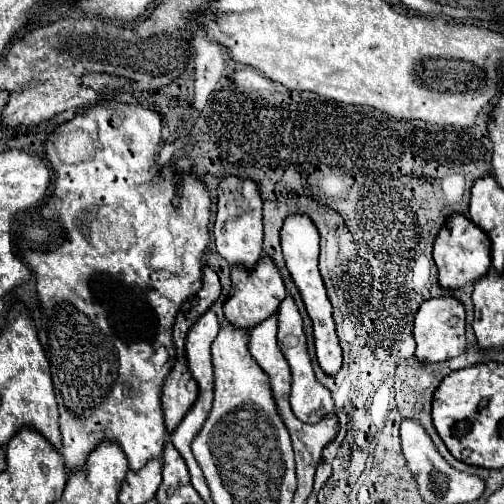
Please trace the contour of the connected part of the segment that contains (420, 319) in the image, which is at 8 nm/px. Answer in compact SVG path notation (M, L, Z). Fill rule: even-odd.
M437 297L431 301L421 303L417 315L415 315L415 327L413 337L417 343L415 357L419 363L439 363L449 361L465 351L465 309L463 305L453 297ZM457 317L457 325L449 327L449 319Z

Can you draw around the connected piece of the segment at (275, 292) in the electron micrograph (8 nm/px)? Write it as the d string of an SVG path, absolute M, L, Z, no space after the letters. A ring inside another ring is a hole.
M263 257L261 263L255 265L255 271L243 271L243 267L231 267L231 281L233 281L231 295L223 305L223 313L233 327L251 329L251 327L259 325L273 313L277 313L281 301L287 295L283 279L281 279L275 263L269 257Z

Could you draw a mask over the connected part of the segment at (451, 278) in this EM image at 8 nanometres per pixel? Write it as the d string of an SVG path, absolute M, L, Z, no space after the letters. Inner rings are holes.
M453 215L447 219L435 239L433 259L439 269L441 289L461 289L467 283L475 283L491 269L491 249L487 243L487 235L483 235L483 231L479 231L479 227L475 227L465 215Z

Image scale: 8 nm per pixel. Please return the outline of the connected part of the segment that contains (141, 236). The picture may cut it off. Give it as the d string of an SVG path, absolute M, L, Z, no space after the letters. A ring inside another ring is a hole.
M183 175L183 191L181 191L181 205L179 205L179 207L177 207L177 209L173 209L173 205L171 205L171 201L169 201L169 197L167 197L167 201L165 201L165 203L161 203L161 217L157 217L157 221L155 221L155 217L147 217L147 219L151 219L151 221L141 221L141 217L139 217L139 215L131 215L131 217L133 217L133 233L135 233L135 237L137 237L137 241L135 241L135 243L133 243L133 245L131 245L131 249L127 249L127 251L119 251L119 253L107 253L107 255L101 255L101 253L99 253L99 251L97 251L97 249L95 249L95 247L93 247L93 245L91 245L91 243L89 243L89 239L87 239L87 237L85 237L85 235L83 235L83 233L81 233L81 229L79 229L79 227L75 227L75 225L73 225L73 227L69 227L69 229L65 229L65 237L63 237L63 243L59 243L59 245L55 245L55 247L51 247L51 249L49 249L49 251L45 251L45 249L37 249L37 251L23 251L23 255L25 255L25 259L27 259L27 263L29 263L29 265L31 265L31 269L33 269L33 271L35 271L35 277L37 277L37 295L39 295L39 301L41 301L41 305L43 305L43 317L41 317L41 325L39 325L39 341L41 341L41 345L43 345L43 349L45 349L45 353L47 353L47 359L49 359L49 363L51 363L51 375L53 375L53 387L55 387L55 395L57 395L57 403L59 403L59 413L61 413L61 415L59 415L59 427L61 427L61 435L63 435L63 461L65 461L65 467L67 467L67 471L69 471L69 473L71 473L71 471L77 471L77 469L85 469L85 465L87 465L87 455L89 455L89 453L91 453L91 451L93 451L93 449L95 449L95 447L97 447L97 445L99 445L99 443L103 443L103 441L111 441L111 443L117 443L117 445L119 445L119 447L121 447L121 449L123 449L123 451L125 451L125 455L127 455L127 461L129 461L129 469L131 469L131 471L139 471L139 469L143 469L143 467L145 467L145 465L147 465L147 463L149 463L149 461L151 461L151 459L159 459L159 455L161 455L161 453L163 453L163 447L165 447L165 441L167 441L167 431L165 431L165 423L163 423L163 409L161 409L161 399L159 399L159 397L161 397L161 385L163 385L163 381L165 381L165 377L167 377L167 373L169 373L169 371L171 371L171 365L173 365L173 361L175 361L175 347L173 347L173 337L171 337L171 327L173 327L173 323L175 323L175 315L177 315L177 309L179 309L179 305L181 305L181 303L183 303L183 301L185 301L185 299L187 299L187 297L189 297L189 295L195 295L195 293L197 293L197 291L199 291L199 289L201 289L201 257L203 257L203 251L205 251L205 247L207 247L207 243L209 243L209 227L207 227L207 225L209 225L209 213L211 213L211 199L209 199L209 193L207 193L207 189L205 189L205 185L203 185L203 183L201 183L201 181L199 181L199 179L197 179L197 177L193 177L193 175ZM151 253L165 253L165 255L167 255L167 261L163 261L163 263L161 263L161 261L157 261L157 259L161 259L161 257L157 257L157 255L155 255L155 267L153 267L153 255L151 255ZM159 347L165 347L165 349L167 349L167 351L169 351L169 361L167 361L167 363L165 363L165 365L163 365L163 369L161 369L161 371L159 371L159 373L157 373L157 371L155 371L155 367L153 367L153 365L151 365L151 363L149 363L149 359L151 359L151 355L153 355L153 353L155 353L155 349L159 349ZM133 373L135 373L135 377L137 377L137 379L139 379L139 385L141 385L141 391L139 391L139 393L135 393L135 397L129 397L129 395L127 395L127 393L125 393L125 391L123 391L123 389L125 389L125 387L123 387L123 385L125 385L125 381L127 381L127 377L129 377L129 375L133 375Z

